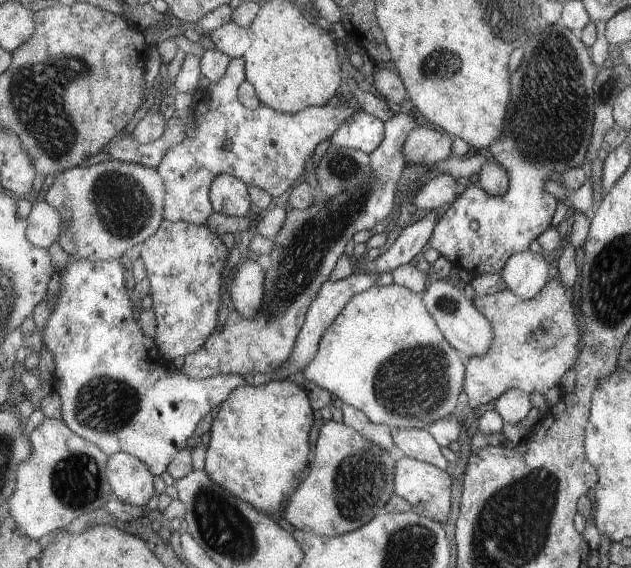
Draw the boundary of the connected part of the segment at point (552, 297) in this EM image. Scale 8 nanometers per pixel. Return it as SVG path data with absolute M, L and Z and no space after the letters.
M554 276L535 297L531 299L521 299L515 297L511 291L503 290L493 295L476 296L471 300L473 305L481 311L483 317L489 319L489 325L493 329L493 343L481 357L465 358L465 385L461 385L461 391L465 393L464 408L477 409L481 404L488 404L495 401L501 393L507 389L520 389L529 393L543 393L551 387L557 387L559 377L567 371L573 369L573 363L577 361L577 346L581 341L581 333L577 333L576 317L577 294L574 291L567 293L561 287L558 276Z

